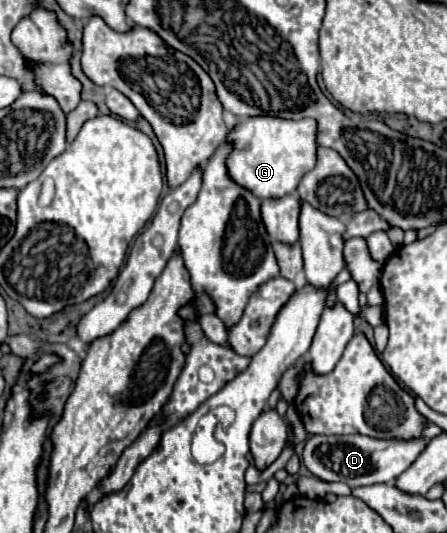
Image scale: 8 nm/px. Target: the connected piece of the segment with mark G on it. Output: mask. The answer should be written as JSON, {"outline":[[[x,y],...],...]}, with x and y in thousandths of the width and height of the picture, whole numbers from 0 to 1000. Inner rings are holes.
{"outline":[[[604,216],[550,220],[528,227],[510,261],[523,265],[523,283],[506,302],[515,332],[582,373],[658,362],[676,328],[711,306],[711,231],[702,223],[649,227]]]}

